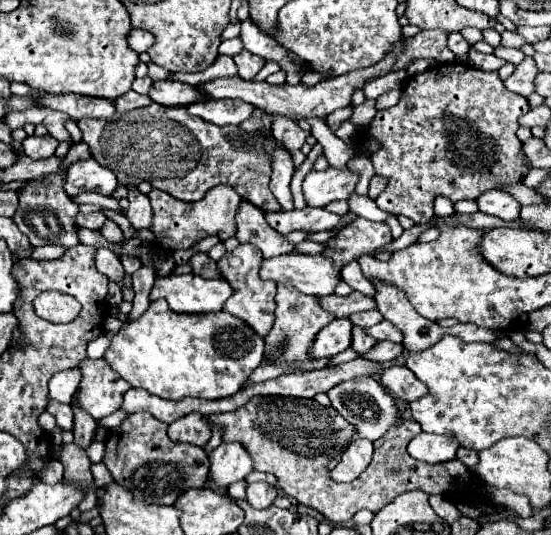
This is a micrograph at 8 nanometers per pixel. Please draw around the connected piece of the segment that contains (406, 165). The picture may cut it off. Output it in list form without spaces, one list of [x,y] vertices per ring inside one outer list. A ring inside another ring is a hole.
[[[467,62],[437,64],[423,74],[411,76],[401,90],[399,102],[393,108],[379,110],[367,128],[367,136],[383,144],[383,148],[371,156],[375,174],[389,180],[387,188],[375,200],[377,206],[395,216],[403,214],[415,224],[427,224],[435,216],[433,202],[437,196],[445,196],[451,202],[477,200],[483,192],[499,184],[521,182],[521,174],[529,168],[525,166],[521,140],[515,132],[519,128],[519,116],[527,110],[527,98],[507,92],[497,72],[479,70]]]

